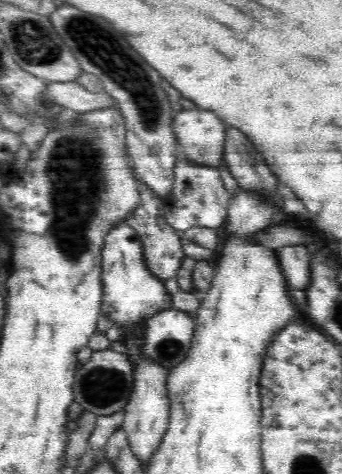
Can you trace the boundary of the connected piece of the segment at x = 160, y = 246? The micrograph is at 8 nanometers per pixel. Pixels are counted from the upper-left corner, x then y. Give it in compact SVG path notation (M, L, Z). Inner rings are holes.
M139 182L139 192L141 195L140 206L126 216L126 224L129 224L140 235L140 242L144 247L144 259L147 262L147 267L154 272L161 279L168 280L169 278L176 278L178 269L182 266L182 260L186 258L182 248L182 241L179 233L171 226L168 226L164 218L164 205L162 199L156 197L156 194L151 193L146 187Z

